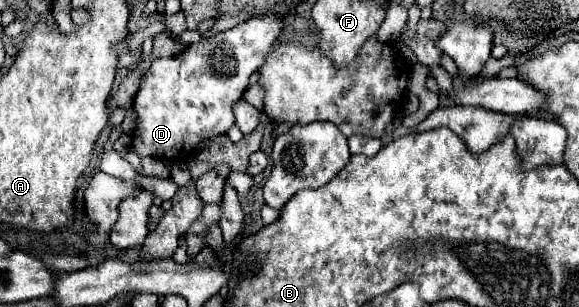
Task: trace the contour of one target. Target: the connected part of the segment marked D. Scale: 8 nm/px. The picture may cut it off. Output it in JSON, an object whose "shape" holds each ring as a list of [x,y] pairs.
{"shape":[[[250,18],[232,30],[190,44],[176,56],[154,60],[134,98],[138,114],[132,132],[134,152],[162,160],[188,160],[198,142],[226,134],[234,124],[232,104],[242,98],[250,76],[260,68],[280,32],[278,18]]]}

